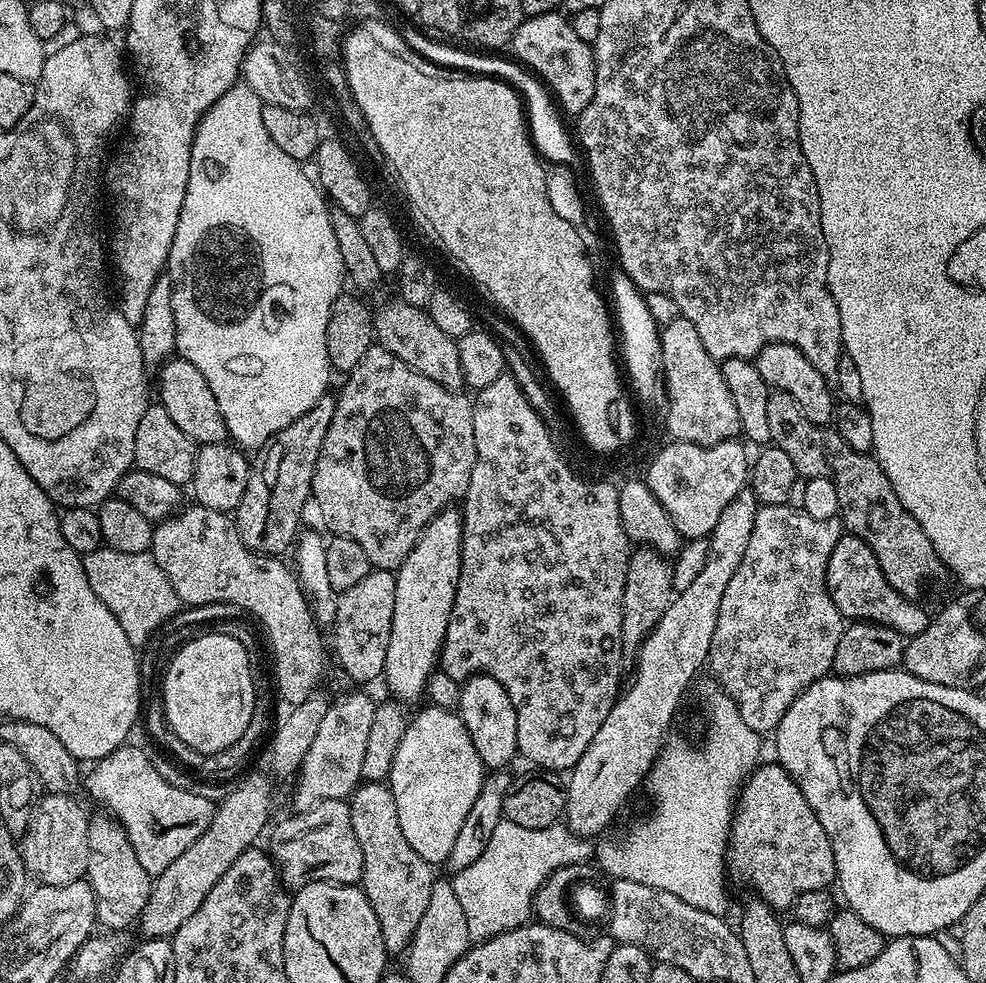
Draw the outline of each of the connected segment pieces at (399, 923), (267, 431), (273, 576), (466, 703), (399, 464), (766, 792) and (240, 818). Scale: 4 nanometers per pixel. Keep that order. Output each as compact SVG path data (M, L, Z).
M364 782L357 787L348 800L350 806L350 822L354 825L354 835L358 838L358 846L362 846L362 878L360 884L366 898L370 902L370 910L374 910L374 918L378 918L378 926L382 930L384 951L389 957L407 953L409 944L418 929L418 922L429 905L432 883L434 881L433 865L427 864L402 834L402 825L398 822L398 806L394 806L392 789L384 782Z
M237 82L200 119L190 154L190 182L186 186L178 230L174 234L166 265L166 274L172 279L174 294L176 352L183 360L190 362L190 366L195 366L202 373L202 378L206 378L214 399L218 401L218 410L222 410L222 418L226 418L226 430L231 443L244 450L263 448L275 438L278 430L302 418L302 414L306 414L306 410L310 410L310 406L314 406L314 402L318 402L329 391L328 379L334 376L334 369L328 361L326 326L330 322L330 310L342 294L343 288L340 287L346 284L342 254L338 254L334 226L330 226L329 201L318 187L317 181L309 173L309 177L304 173L305 165L290 158L290 154L282 154L270 134L266 134L266 125L262 122L264 106L264 101L258 98L258 94L254 94L254 90L250 90L248 84Z
M193 503L191 507L185 507L153 527L150 549L152 556L165 571L170 585L174 586L178 598L185 605L212 604L217 600L220 604L237 604L238 607L245 608L264 627L264 632L268 635L268 644L272 647L270 668L274 673L274 688L278 696L280 691L281 698L288 706L306 702L306 698L312 695L319 685L316 683L323 678L328 660L324 657L324 644L316 619L312 609L308 607L308 597L300 589L300 581L297 580L295 571L289 565L287 568L283 559L250 550L246 542L242 542L235 519L229 513L210 510L198 503Z
M470 676L460 685L460 707L458 714L470 734L470 742L474 742L474 750L478 750L478 758L488 770L504 770L512 759L517 759L518 746L518 714L514 710L514 702L510 702L510 694L498 682L489 676Z
M374 346L366 350L366 358L354 366L352 372L347 373L344 385L336 396L336 409L334 410L334 422L330 422L330 430L326 430L326 442L322 442L322 450L318 458L318 466L314 470L312 479L311 499L316 500L316 508L324 519L327 530L333 536L349 536L362 546L366 558L370 558L373 568L386 568L395 570L400 563L410 554L410 550L418 542L422 530L444 508L455 505L463 497L464 492L470 486L470 474L474 470L476 461L476 443L474 442L474 422L472 421L473 401L464 397L460 392L452 392L448 388L438 386L438 382L430 382L422 374L418 374L412 368L402 362L402 358L394 358L390 350Z
M779 762L761 763L748 773L738 799L734 804L732 827L728 833L726 849L726 872L729 877L737 876L748 884L753 884L755 895L777 910L791 909L796 899L807 892L822 892L829 887L828 883L836 880L836 863L834 850L822 822L810 810L810 802L798 790L798 782Z
M252 776L244 780L236 789L229 791L224 799L216 804L214 818L210 826L155 876L150 890L150 898L142 910L139 923L144 924L143 935L148 938L170 938L202 906L206 894L214 890L218 878L230 870L230 862L238 858L247 848L253 847L264 827L269 827L268 819L272 816L272 784L264 776Z

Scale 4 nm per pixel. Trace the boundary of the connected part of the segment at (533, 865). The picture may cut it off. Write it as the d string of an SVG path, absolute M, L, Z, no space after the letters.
M506 819L500 820L486 850L482 850L482 858L478 858L478 862L470 862L470 866L455 873L450 880L454 894L458 896L459 905L462 906L470 940L472 942L489 940L506 930L521 928L529 923L534 894L538 894L538 886L542 886L542 882L546 882L546 878L554 874L554 870L571 864L585 863L594 852L593 845L588 844L591 843L587 839L574 835L560 822L538 830L530 830L526 826L518 826Z

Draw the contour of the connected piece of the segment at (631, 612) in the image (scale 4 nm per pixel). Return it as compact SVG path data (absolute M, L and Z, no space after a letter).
M640 546L629 555L626 590L622 590L622 650L625 661L635 661L640 644L658 626L662 614L672 605L672 565L660 553Z

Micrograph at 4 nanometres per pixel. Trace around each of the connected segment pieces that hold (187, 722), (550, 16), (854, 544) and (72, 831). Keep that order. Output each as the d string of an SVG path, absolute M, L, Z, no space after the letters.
M213 630L209 636L197 635L188 644L181 646L171 660L172 665L164 676L162 701L168 727L174 730L174 734L178 734L182 742L186 742L186 746L190 746L196 752L220 752L238 742L238 738L242 738L242 730L250 726L255 698L254 682L250 676L250 658L242 642L219 630Z
M555 11L524 19L512 35L510 52L525 69L531 70L547 85L565 113L579 114L590 106L590 98L594 98L596 54L593 45L582 42L582 38L574 34L571 19L560 15L559 11Z
M841 534L838 546L830 554L830 562L826 562L826 586L834 606L838 606L845 621L869 620L882 626L890 626L898 630L898 634L911 638L926 630L930 612L919 608L916 600L907 600L890 582L886 582L886 574L882 574L882 566L878 566L878 558L862 538Z
M41 795L32 815L32 821L28 824L28 829L23 832L18 840L25 873L33 881L40 884L49 884L50 886L66 886L66 882L84 880L88 874L88 859L90 858L90 846L88 845L89 819L89 813L84 813L83 806L76 801L76 798L72 796Z

